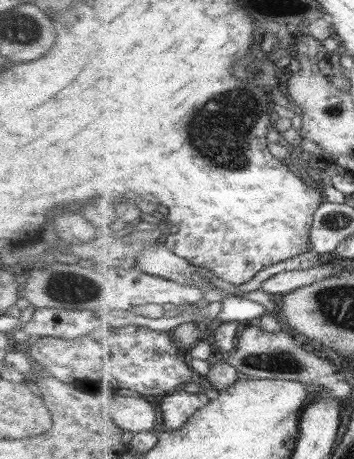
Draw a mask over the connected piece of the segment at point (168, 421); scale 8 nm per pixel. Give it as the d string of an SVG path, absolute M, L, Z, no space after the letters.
M183 389L166 396L160 408L163 412L163 429L180 429L186 425L188 419L207 405L210 400L204 391L187 393Z

